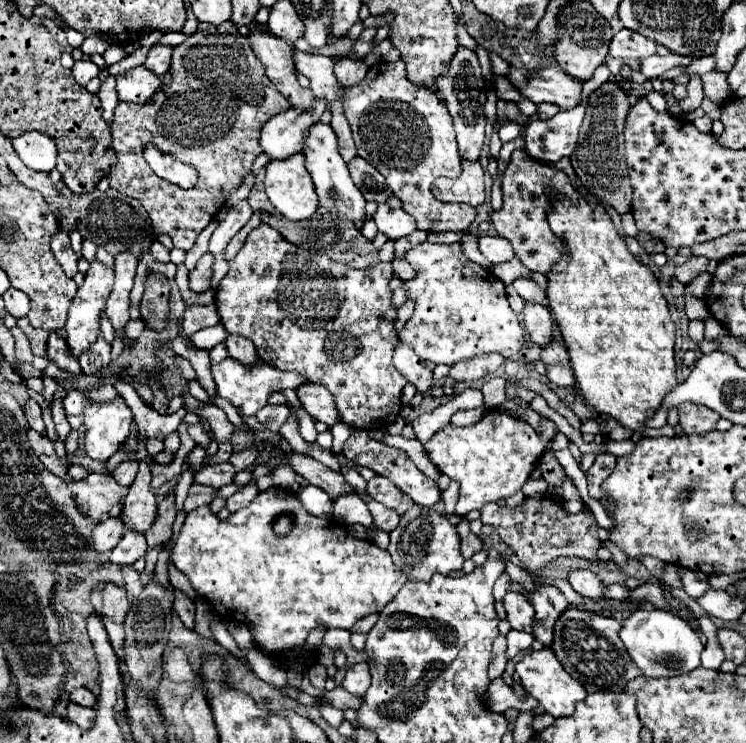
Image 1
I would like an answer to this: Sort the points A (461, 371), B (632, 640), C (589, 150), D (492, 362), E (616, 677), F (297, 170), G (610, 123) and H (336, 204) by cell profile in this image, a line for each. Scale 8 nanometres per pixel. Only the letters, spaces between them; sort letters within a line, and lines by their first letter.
A D
B
C G
E
F
H

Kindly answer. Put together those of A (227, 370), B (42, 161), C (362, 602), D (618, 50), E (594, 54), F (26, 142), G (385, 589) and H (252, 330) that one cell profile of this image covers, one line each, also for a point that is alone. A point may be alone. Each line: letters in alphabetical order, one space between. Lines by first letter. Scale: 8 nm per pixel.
A
B F
C G
D
E
H

